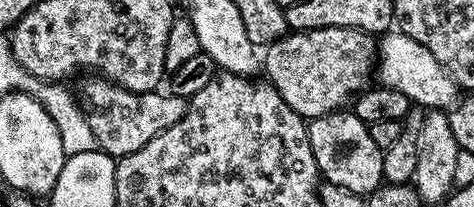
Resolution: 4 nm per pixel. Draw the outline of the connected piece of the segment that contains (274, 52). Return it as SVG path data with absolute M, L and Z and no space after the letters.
M326 27L310 31L292 31L267 46L262 53L262 69L267 80L286 99L286 103L294 112L305 119L321 117L327 113L343 110L344 105L353 100L369 84L368 76L373 76L374 62L378 57L378 45L369 34L361 29L343 29L342 27Z

